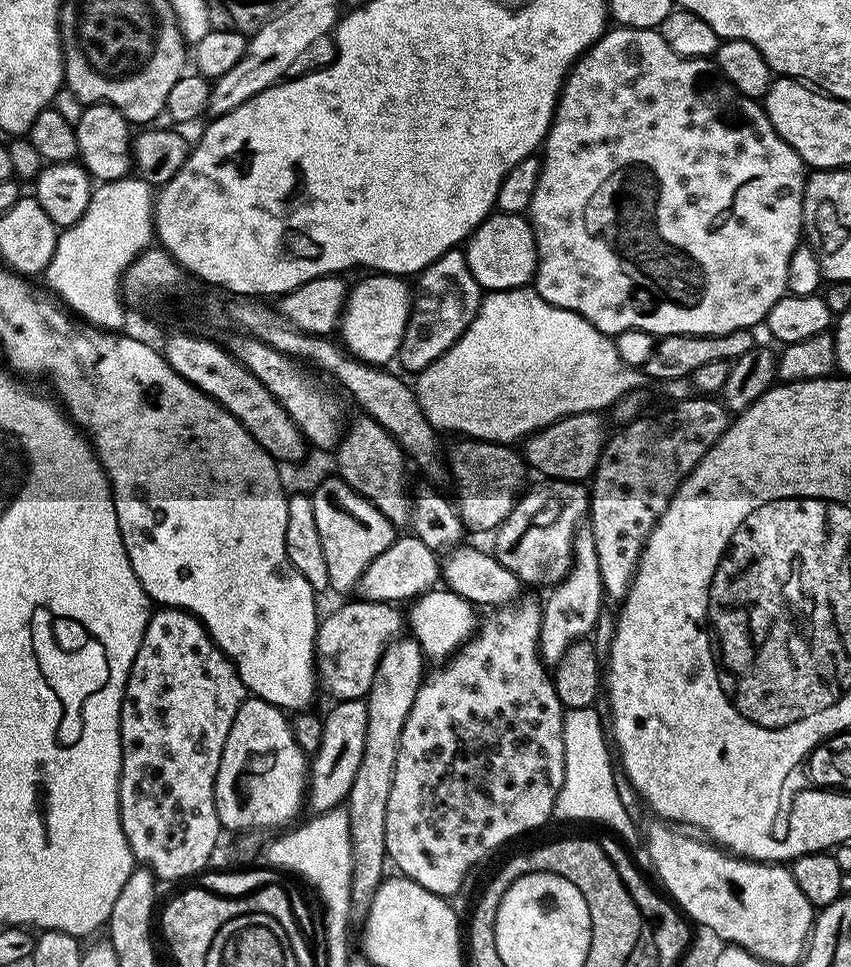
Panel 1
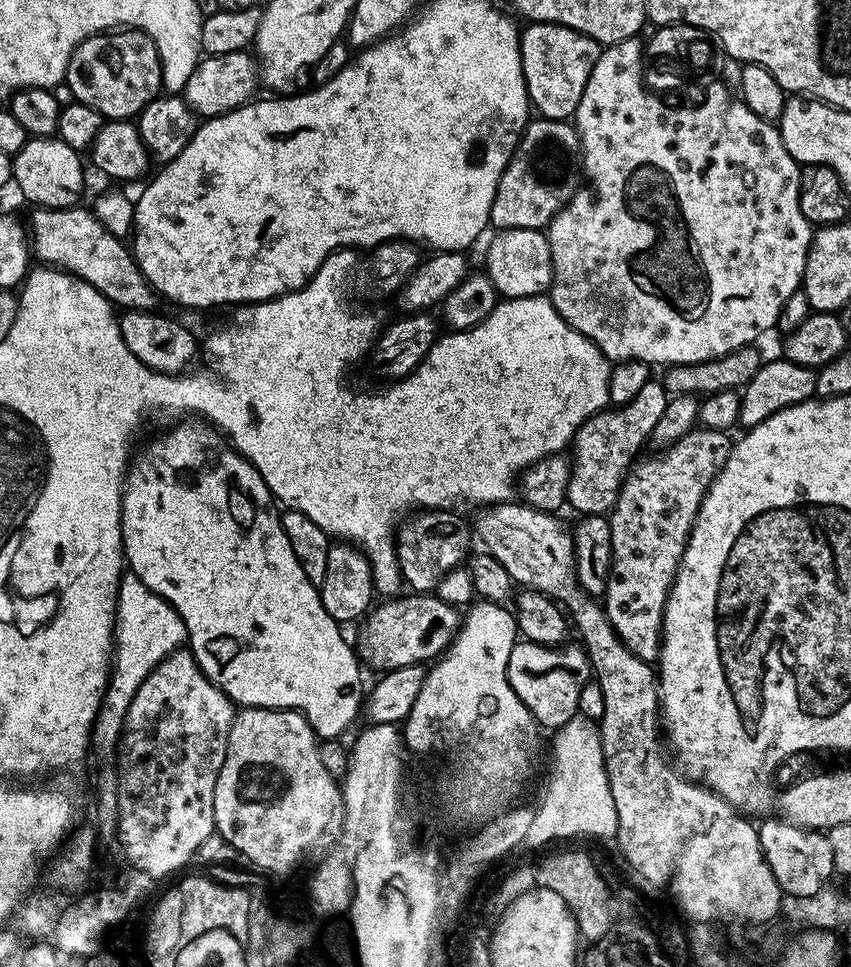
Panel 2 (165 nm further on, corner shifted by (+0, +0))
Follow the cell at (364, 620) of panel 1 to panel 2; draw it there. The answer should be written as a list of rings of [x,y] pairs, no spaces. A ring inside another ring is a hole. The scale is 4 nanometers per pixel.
[[[435,594],[404,595],[385,599],[388,600],[385,604],[377,603],[363,617],[359,625],[360,637],[354,640],[354,648],[367,667],[369,664],[372,668],[387,670],[435,661],[443,656],[444,649],[459,632],[462,612],[457,605],[442,602]]]

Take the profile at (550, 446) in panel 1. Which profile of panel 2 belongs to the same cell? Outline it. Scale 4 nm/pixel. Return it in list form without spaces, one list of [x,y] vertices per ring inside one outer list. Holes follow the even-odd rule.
[[[653,378],[646,382],[646,386],[642,386],[640,393],[631,402],[612,410],[616,412],[596,412],[582,422],[570,445],[572,473],[567,503],[570,508],[572,504],[576,514],[603,516],[611,513],[620,488],[624,485],[624,477],[641,455],[640,447],[649,443],[654,426],[666,411],[666,402],[669,399],[670,393],[664,388],[663,383]]]

